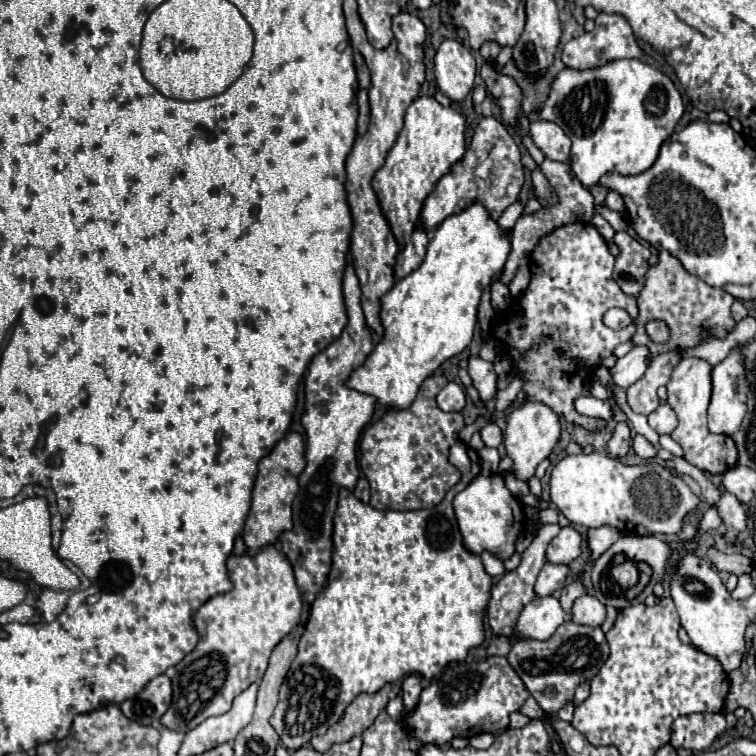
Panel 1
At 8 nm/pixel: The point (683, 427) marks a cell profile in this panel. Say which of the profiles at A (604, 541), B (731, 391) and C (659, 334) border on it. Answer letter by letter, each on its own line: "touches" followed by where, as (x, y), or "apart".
A: apart
B: touches (708, 406)
C: apart

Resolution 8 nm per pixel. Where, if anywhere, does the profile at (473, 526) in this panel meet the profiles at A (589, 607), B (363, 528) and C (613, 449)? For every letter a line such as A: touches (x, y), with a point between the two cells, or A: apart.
A: apart
B: touches (456, 518)
C: apart

